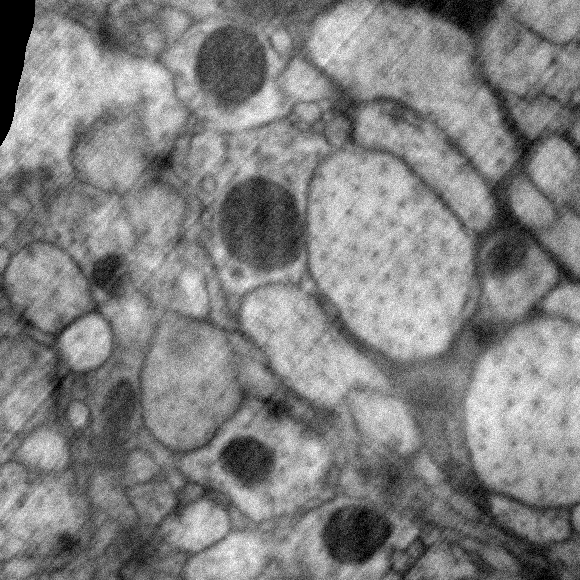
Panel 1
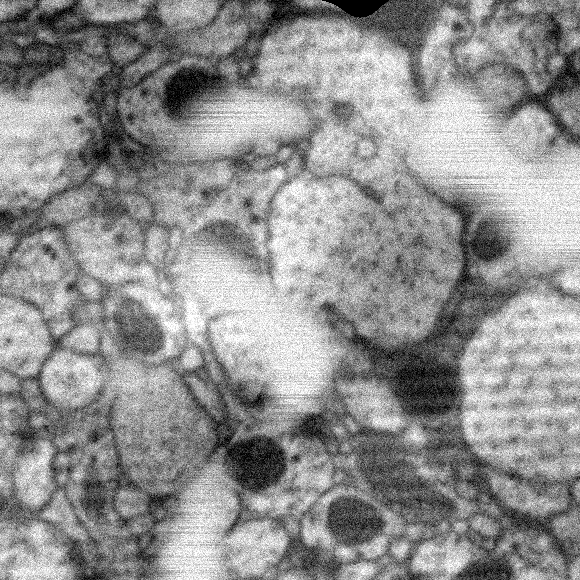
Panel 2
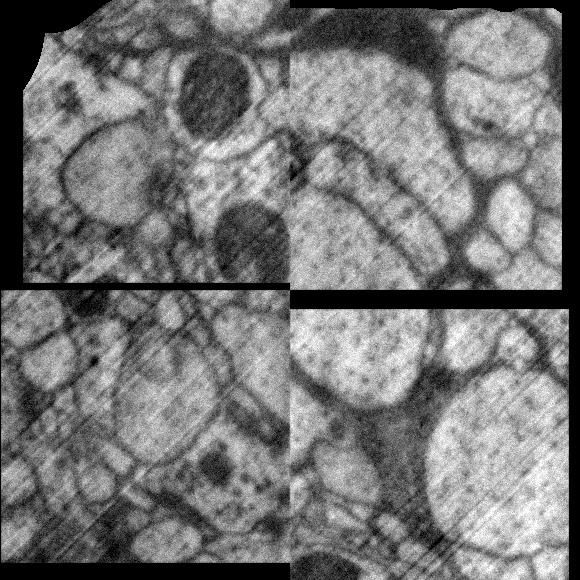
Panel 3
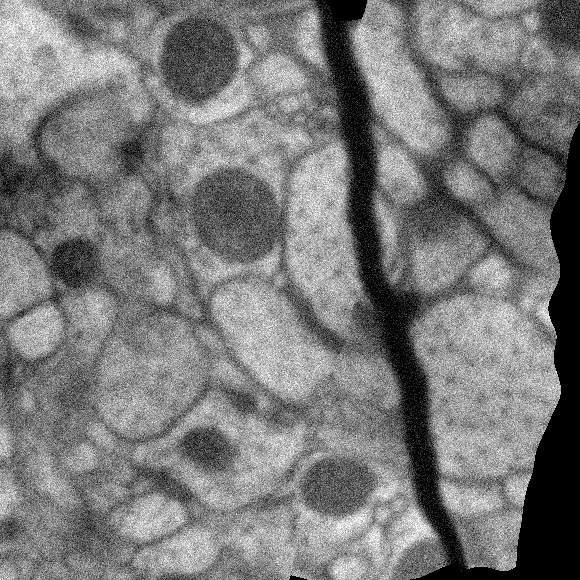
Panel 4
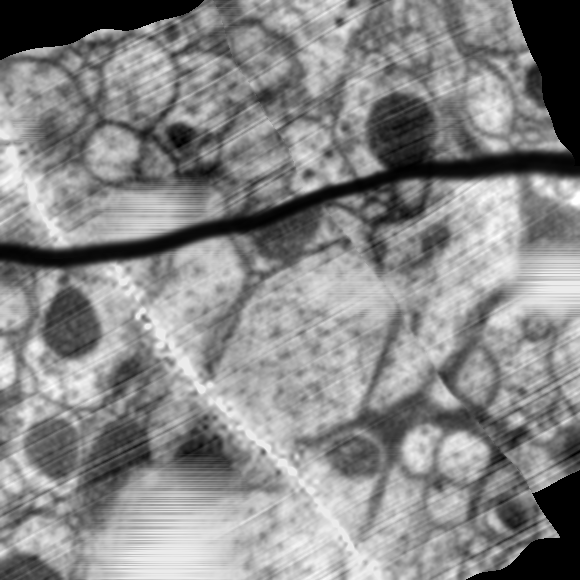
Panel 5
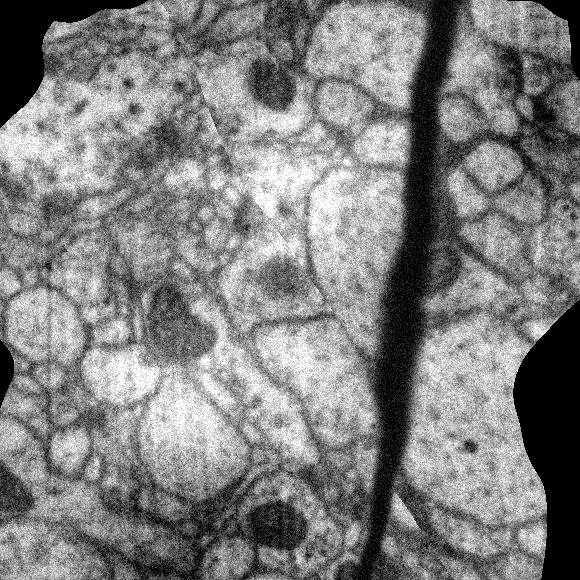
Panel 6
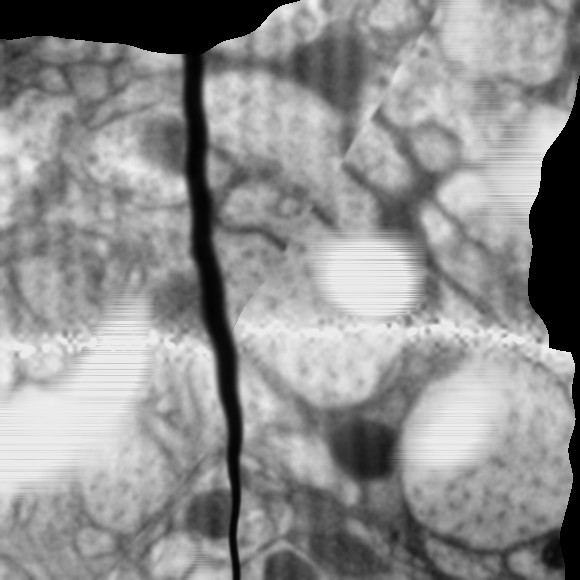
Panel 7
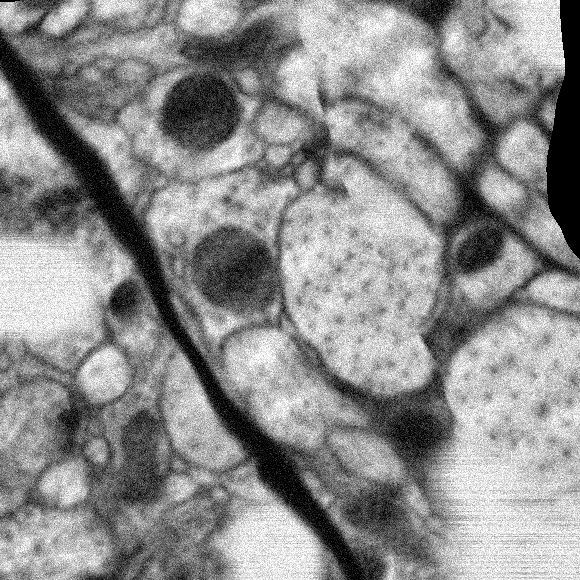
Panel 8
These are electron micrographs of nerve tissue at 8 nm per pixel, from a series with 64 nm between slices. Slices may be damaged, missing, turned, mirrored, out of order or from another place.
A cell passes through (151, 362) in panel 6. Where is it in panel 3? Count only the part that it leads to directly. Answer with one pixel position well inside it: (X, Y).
(52, 364)

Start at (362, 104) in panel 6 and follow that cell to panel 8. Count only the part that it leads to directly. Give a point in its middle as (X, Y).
(276, 126)

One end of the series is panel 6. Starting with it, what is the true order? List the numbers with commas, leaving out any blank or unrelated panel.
6, 7, 2, 5, 8, 1, 4, 3

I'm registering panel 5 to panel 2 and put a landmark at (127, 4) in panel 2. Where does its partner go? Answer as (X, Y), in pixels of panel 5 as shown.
(466, 34)

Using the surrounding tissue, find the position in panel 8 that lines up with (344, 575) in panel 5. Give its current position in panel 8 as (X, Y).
(565, 308)

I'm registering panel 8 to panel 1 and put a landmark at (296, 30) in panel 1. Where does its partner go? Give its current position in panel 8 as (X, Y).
(268, 70)

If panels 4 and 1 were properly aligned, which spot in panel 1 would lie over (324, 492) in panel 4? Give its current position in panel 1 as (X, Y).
(343, 540)

